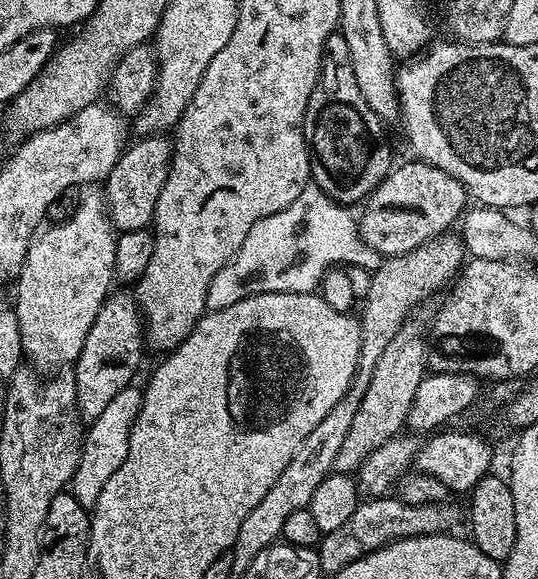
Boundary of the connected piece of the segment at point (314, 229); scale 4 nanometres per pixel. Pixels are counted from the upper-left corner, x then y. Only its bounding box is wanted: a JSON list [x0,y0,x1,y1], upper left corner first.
[206,187,383,309]

